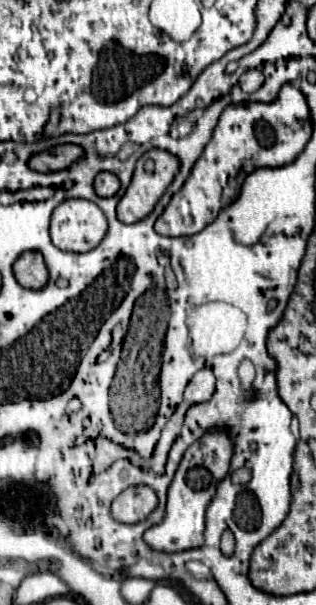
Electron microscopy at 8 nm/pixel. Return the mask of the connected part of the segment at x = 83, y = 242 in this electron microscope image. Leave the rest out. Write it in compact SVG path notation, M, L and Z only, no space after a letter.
M85 199L63 201L51 217L53 245L63 251L85 253L95 249L107 233L103 211Z

